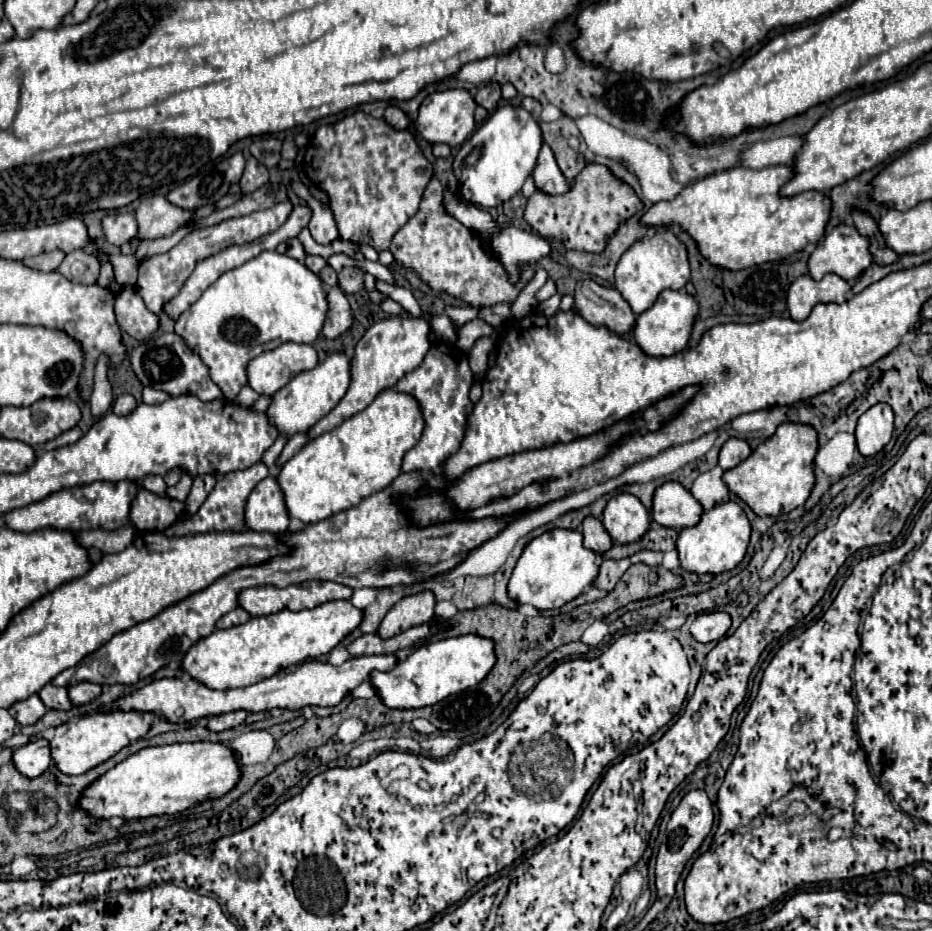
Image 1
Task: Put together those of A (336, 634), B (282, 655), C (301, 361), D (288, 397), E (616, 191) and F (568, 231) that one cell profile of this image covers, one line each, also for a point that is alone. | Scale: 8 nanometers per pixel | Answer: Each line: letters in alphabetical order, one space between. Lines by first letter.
A B
C
D
E F

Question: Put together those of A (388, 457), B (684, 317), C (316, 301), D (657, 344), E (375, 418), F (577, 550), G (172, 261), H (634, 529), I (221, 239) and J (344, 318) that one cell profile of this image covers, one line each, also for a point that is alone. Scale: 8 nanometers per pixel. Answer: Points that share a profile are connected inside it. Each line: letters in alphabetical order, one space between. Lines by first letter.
A E
B D
C
F
G I
H
J

